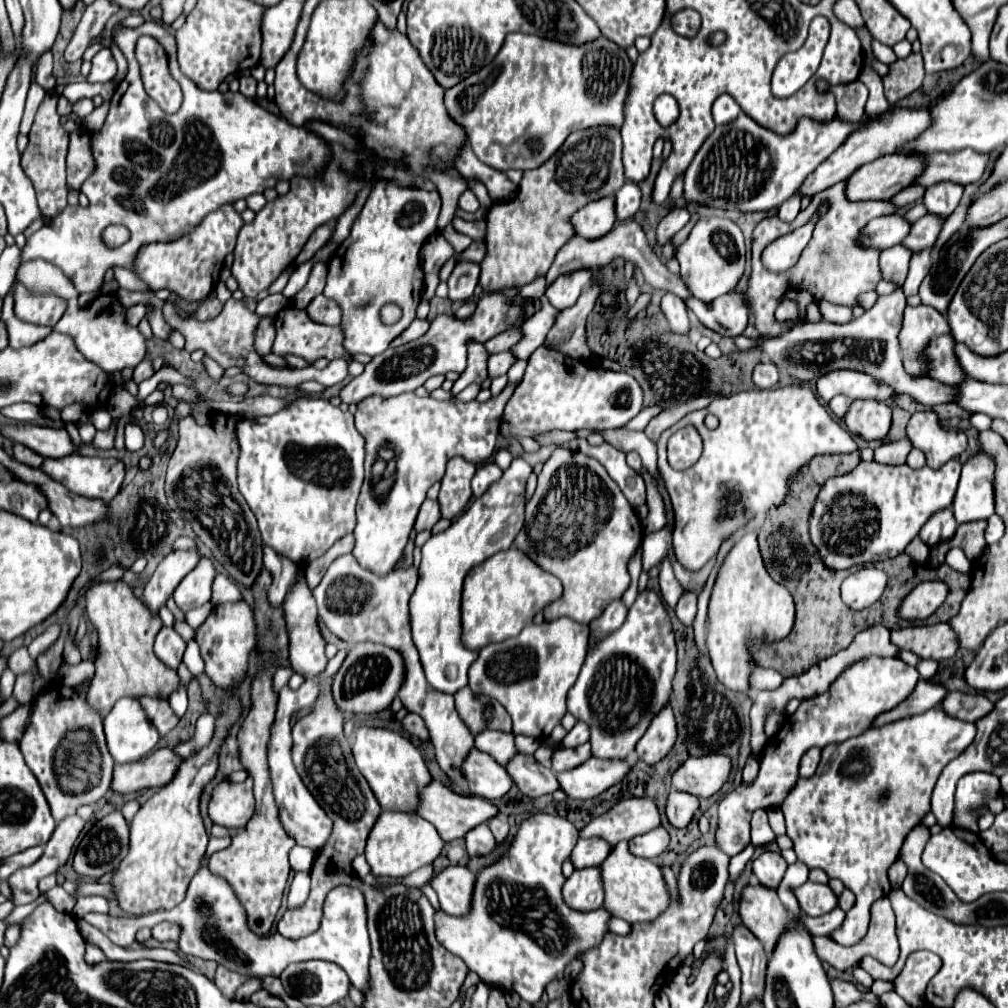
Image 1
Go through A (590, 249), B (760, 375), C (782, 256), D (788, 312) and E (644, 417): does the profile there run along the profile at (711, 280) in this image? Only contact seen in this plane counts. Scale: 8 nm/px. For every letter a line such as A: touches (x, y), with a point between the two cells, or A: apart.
A: touches (685, 284)
B: apart
C: apart
D: apart
E: apart

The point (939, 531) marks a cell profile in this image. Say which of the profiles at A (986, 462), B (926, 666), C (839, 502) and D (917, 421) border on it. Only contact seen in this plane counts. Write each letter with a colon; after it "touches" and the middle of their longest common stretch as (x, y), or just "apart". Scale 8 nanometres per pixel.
A: touches (954, 515)
B: apart
C: touches (930, 517)
D: apart

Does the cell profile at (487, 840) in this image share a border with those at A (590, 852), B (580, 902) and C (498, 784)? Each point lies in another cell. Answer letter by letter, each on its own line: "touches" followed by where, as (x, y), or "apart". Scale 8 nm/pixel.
A: apart
B: apart
C: apart

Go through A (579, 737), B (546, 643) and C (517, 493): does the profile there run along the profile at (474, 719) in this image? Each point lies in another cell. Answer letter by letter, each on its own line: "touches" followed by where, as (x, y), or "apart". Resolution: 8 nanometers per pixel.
A: apart
B: touches (497, 701)
C: touches (460, 688)

